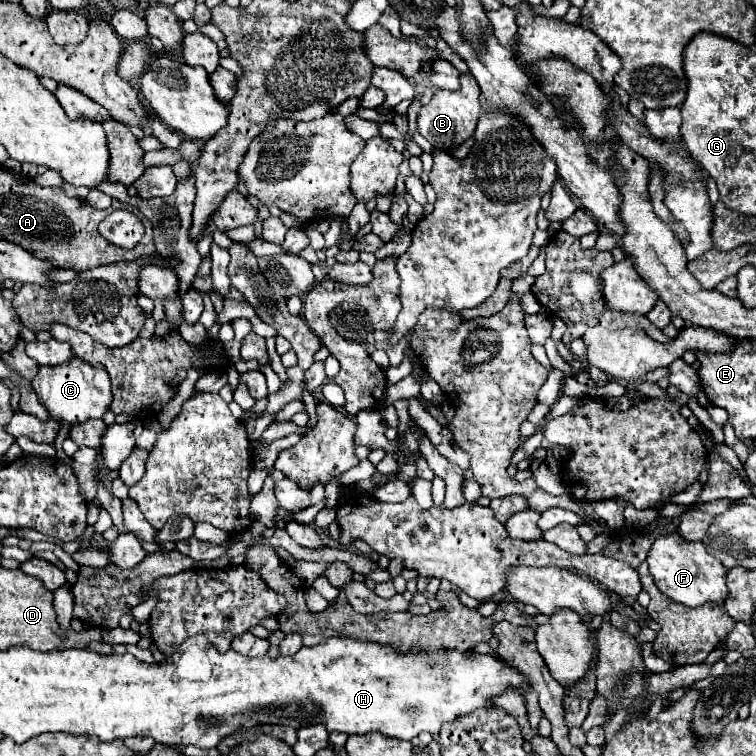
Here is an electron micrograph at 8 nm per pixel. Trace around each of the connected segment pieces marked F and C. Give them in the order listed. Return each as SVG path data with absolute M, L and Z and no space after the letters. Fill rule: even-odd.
M677 534L661 536L653 542L647 554L647 564L657 588L687 608L697 608L705 602L721 602L729 596L725 586L727 568L705 550L703 542L687 542Z
M73 358L57 366L39 366L37 376L31 380L39 402L49 410L55 420L65 420L69 424L85 422L87 418L101 418L111 404L111 384L109 374L101 368L93 368L85 360Z

